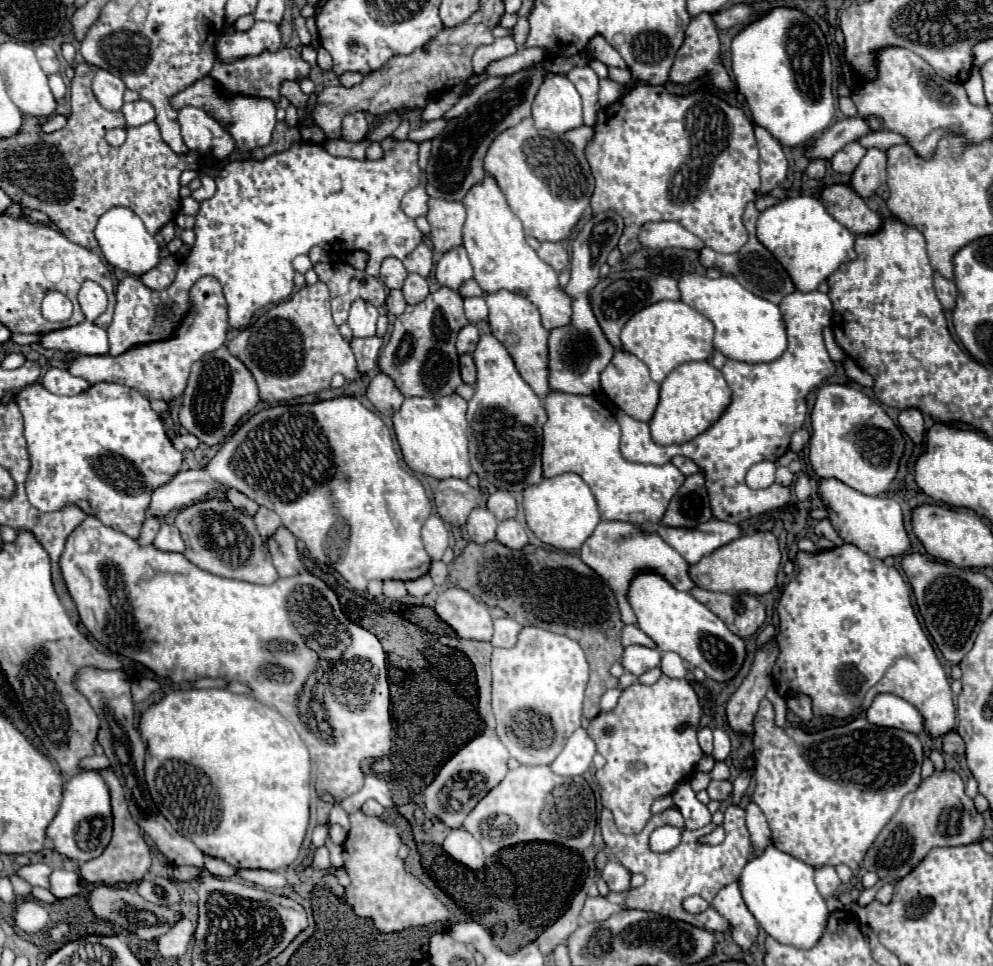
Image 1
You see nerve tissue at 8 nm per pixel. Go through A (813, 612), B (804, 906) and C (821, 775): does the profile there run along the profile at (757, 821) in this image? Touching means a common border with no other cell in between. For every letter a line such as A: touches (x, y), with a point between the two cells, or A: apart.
A: apart
B: touches (762, 851)
C: touches (761, 811)

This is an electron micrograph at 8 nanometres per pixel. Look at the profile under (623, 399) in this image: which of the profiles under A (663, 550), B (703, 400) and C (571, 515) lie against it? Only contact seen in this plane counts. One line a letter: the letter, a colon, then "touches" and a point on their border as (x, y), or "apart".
A: apart
B: touches (657, 403)
C: apart

